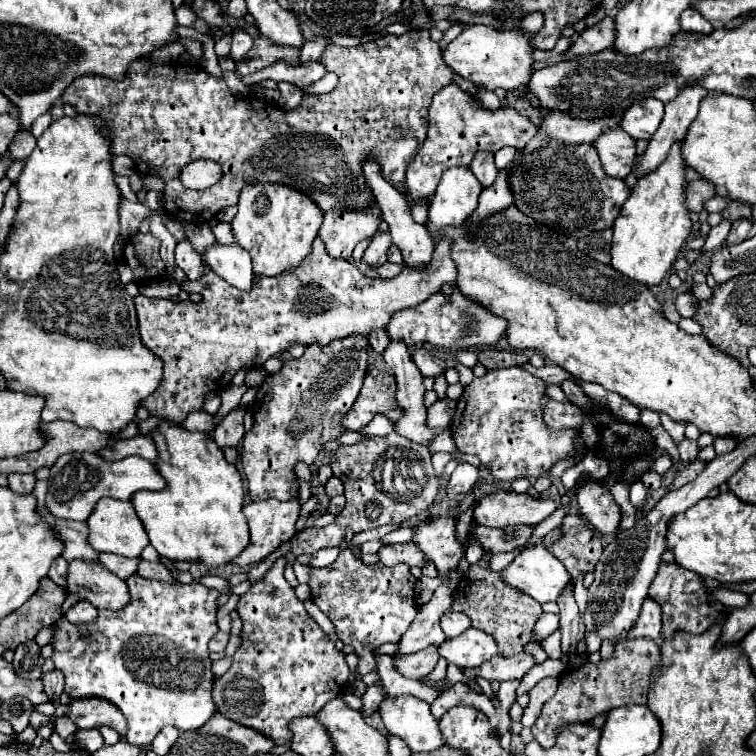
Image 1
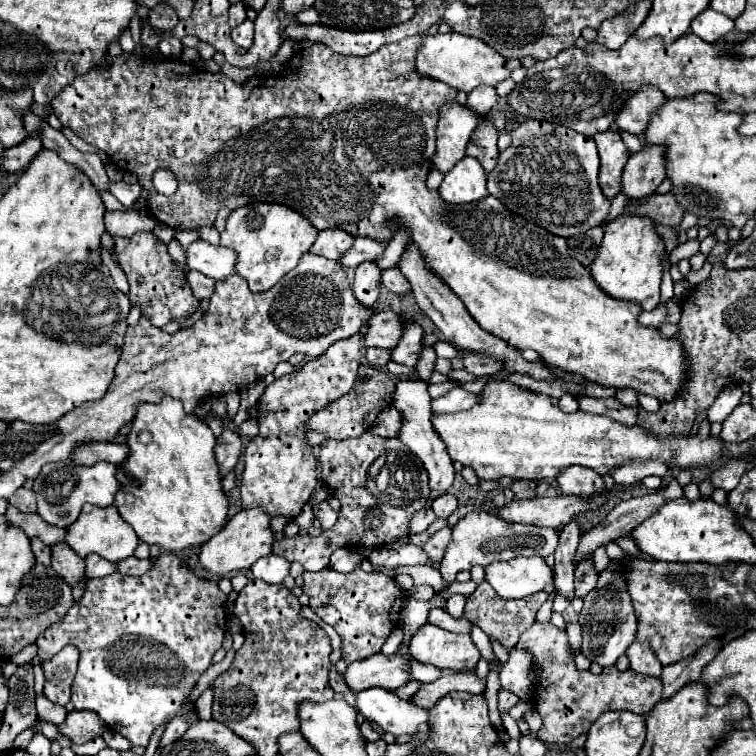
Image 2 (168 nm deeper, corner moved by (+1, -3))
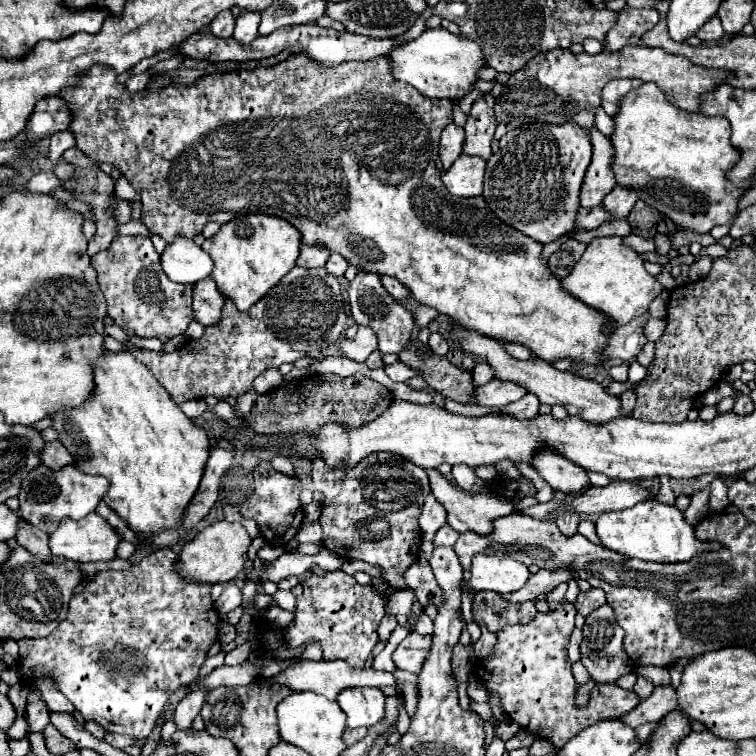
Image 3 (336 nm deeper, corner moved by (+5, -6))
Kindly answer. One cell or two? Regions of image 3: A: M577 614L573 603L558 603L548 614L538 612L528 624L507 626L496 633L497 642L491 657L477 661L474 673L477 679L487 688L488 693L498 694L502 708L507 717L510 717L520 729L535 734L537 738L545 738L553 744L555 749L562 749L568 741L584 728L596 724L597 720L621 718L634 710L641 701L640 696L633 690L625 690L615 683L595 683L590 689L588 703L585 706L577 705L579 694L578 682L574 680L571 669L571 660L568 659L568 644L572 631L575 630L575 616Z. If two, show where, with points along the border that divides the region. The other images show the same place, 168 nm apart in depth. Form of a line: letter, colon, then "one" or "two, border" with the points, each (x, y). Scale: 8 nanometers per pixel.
A: one

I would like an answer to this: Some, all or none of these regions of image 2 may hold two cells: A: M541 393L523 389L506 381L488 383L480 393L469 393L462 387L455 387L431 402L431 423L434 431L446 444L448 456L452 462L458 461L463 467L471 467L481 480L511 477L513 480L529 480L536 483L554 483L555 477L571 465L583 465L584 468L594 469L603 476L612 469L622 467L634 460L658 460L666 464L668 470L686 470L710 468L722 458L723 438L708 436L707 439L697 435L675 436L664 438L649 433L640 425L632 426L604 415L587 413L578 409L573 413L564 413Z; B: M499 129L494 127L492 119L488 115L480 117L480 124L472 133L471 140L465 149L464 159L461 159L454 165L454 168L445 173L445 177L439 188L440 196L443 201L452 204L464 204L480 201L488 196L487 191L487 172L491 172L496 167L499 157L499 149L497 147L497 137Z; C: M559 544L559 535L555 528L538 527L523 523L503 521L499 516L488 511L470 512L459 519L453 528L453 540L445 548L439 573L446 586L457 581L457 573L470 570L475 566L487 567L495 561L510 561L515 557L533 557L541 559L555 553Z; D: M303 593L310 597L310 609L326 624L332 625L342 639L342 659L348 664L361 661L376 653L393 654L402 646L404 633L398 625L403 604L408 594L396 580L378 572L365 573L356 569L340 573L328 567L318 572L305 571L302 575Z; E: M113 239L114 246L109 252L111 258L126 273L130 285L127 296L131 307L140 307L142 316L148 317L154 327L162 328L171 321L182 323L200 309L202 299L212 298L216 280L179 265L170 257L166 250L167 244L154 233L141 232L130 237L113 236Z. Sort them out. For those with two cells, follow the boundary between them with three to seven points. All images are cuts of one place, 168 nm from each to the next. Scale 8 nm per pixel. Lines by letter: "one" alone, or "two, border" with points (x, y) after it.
A: two, border (479, 393), (480, 399), (470, 408), (443, 413), (432, 411)
B: two, border (465, 156), (473, 156), (486, 172)
C: one
D: two, border (398, 625), (383, 642), (380, 651)
E: two, border (187, 270), (186, 277), (190, 290), (200, 300)

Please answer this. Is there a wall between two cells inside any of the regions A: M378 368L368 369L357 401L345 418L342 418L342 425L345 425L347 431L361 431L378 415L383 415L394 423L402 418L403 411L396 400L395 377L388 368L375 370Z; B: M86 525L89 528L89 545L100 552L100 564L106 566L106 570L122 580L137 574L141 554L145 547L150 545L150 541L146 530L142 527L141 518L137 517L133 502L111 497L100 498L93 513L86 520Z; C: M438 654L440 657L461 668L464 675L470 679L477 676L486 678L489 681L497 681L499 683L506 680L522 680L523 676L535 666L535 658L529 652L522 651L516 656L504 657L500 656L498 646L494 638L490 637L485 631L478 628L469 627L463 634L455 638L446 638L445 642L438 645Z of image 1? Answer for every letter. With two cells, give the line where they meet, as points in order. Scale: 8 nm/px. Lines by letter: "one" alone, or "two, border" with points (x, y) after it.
A: one
B: two, border (100, 553), (112, 552), (127, 557), (139, 557)
C: two, border (499, 656), (496, 655), (476, 667), (464, 668), (462, 670)

